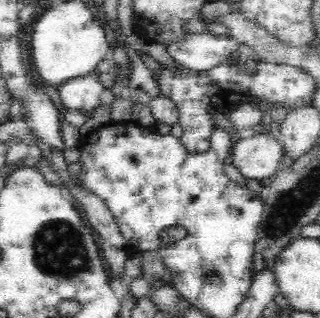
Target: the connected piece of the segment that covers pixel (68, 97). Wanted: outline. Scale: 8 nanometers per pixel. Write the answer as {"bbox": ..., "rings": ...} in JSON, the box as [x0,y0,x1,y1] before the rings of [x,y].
{"bbox":[56,72,104,115],"rings":[[[91,72],[63,80],[56,89],[60,95],[58,104],[63,110],[79,111],[81,114],[89,115],[100,105],[104,87],[97,75]]]}

